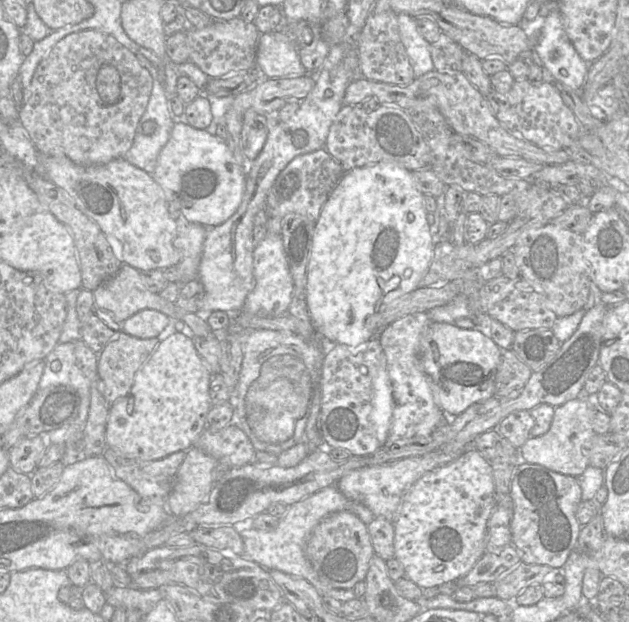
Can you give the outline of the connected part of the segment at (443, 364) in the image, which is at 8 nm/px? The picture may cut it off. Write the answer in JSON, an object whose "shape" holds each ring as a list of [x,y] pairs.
{"shape":[[[432,321],[421,335],[419,359],[435,405],[453,418],[473,404],[493,397],[501,354],[502,350],[478,328],[462,329],[455,324]]]}

